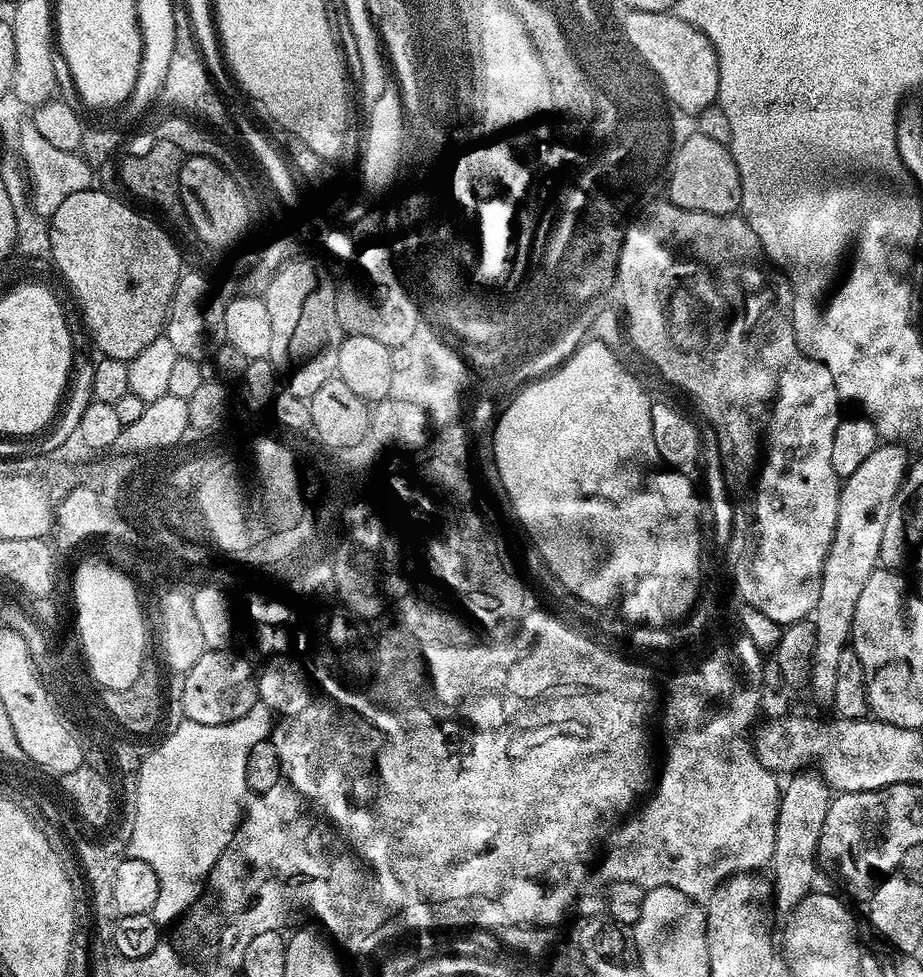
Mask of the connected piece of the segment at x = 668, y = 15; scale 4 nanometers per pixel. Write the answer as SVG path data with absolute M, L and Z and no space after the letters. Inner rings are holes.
M641 8L632 10L634 14L628 16L629 35L635 40L637 47L645 52L648 60L656 65L656 71L664 76L671 96L684 108L698 112L717 103L720 95L718 58L708 35L671 11L647 12Z

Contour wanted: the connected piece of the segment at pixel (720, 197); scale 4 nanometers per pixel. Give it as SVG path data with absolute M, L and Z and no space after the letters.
M697 134L693 139L688 139L684 151L677 160L676 177L670 184L671 200L680 208L694 210L695 212L710 212L725 216L737 211L740 207L740 166L734 162L727 144L720 144L714 138L706 138Z

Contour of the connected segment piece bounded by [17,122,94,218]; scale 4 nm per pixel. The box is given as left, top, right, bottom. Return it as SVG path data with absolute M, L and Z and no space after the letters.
M24 122L18 134L18 151L27 173L32 208L39 216L50 218L70 198L70 194L89 191L94 184L94 169L83 159L79 151L58 150L46 142L31 122Z

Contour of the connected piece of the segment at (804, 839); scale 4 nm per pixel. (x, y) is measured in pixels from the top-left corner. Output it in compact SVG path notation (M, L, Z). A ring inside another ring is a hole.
M815 770L793 772L780 794L780 809L774 834L774 854L770 865L770 883L774 908L790 914L813 891L818 871L817 848L834 793ZM788 780L788 784L787 784Z

